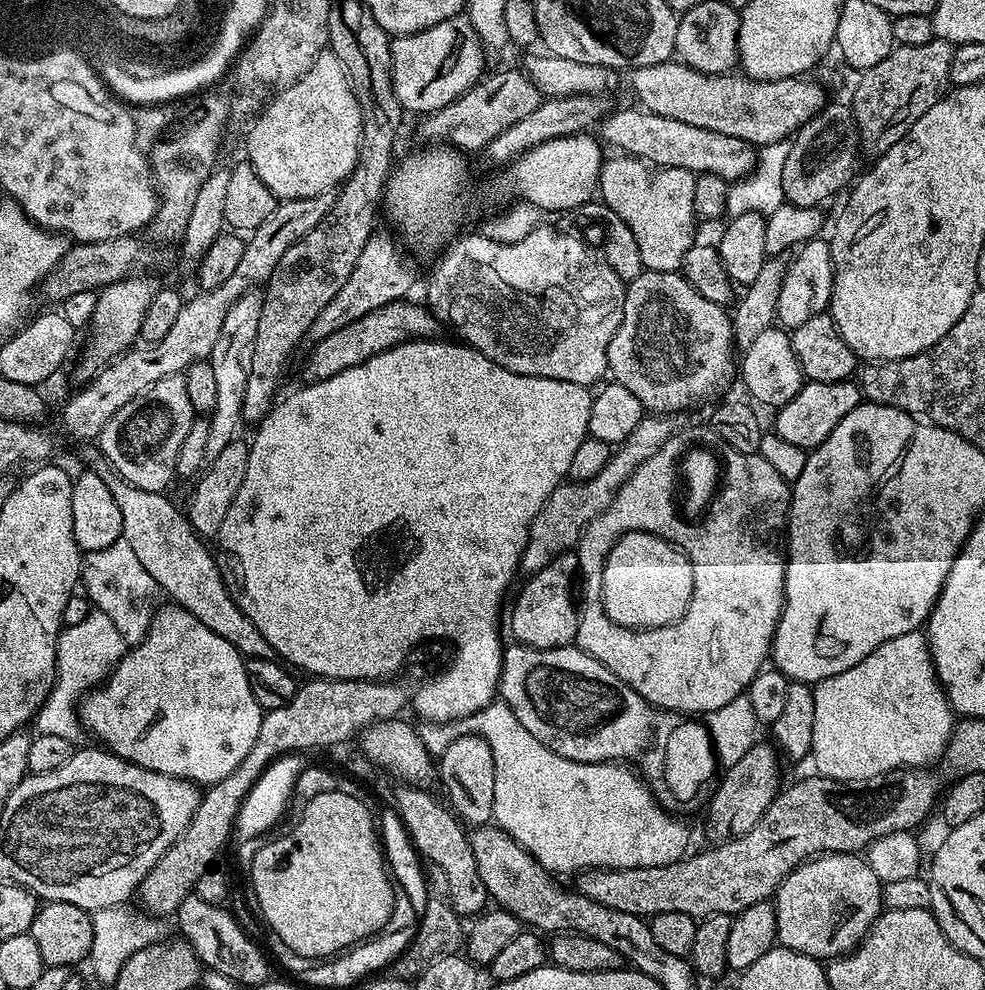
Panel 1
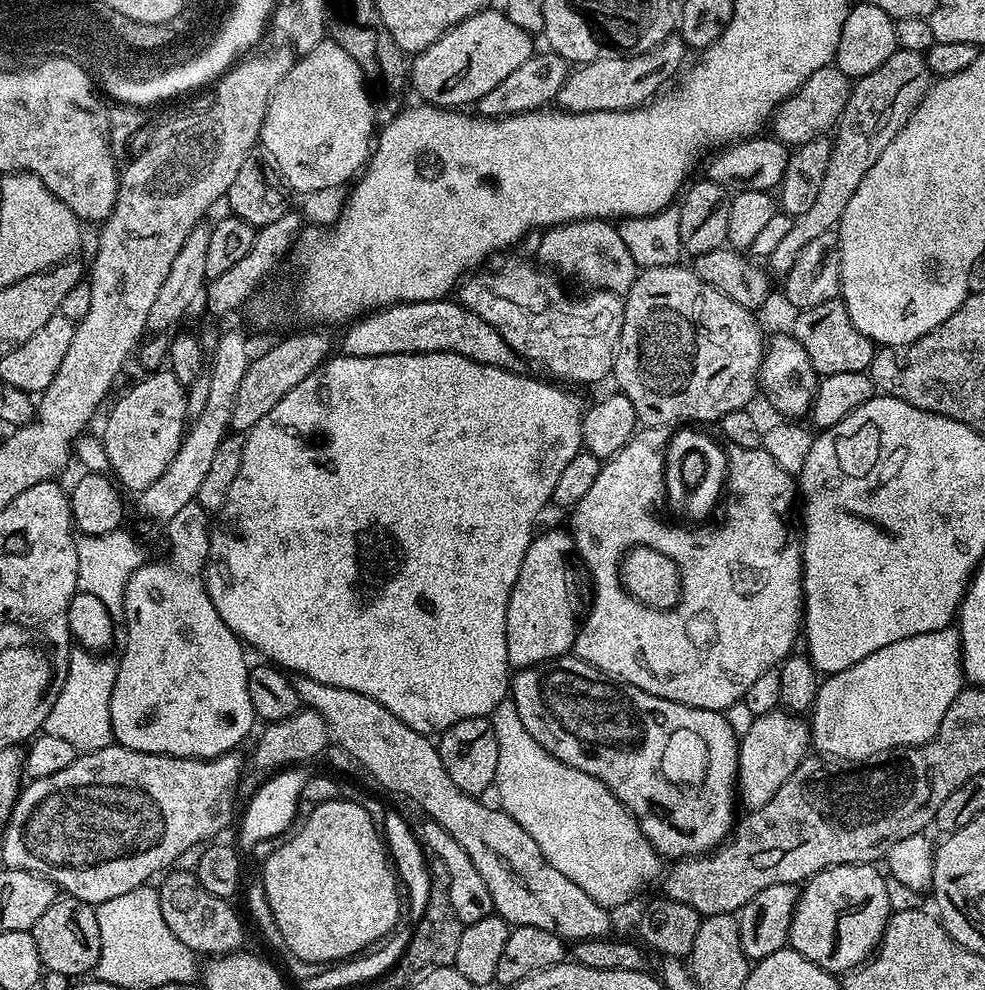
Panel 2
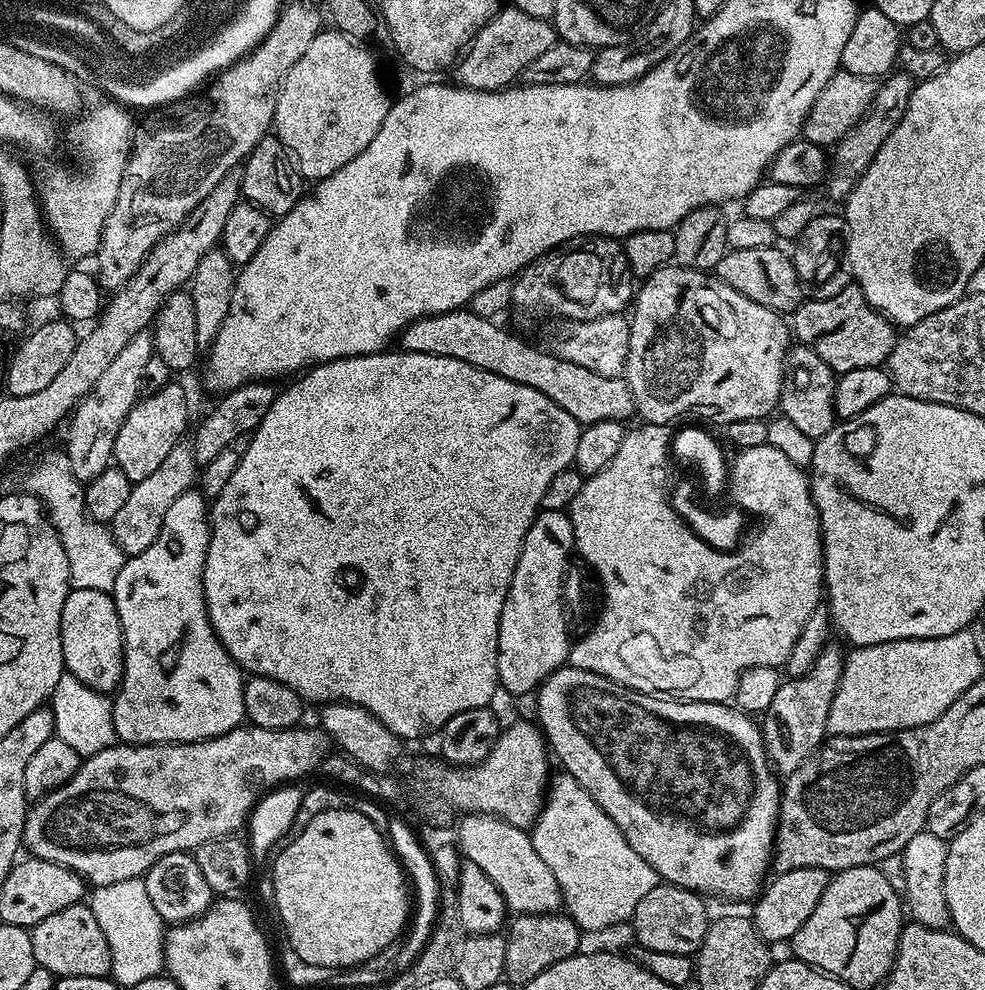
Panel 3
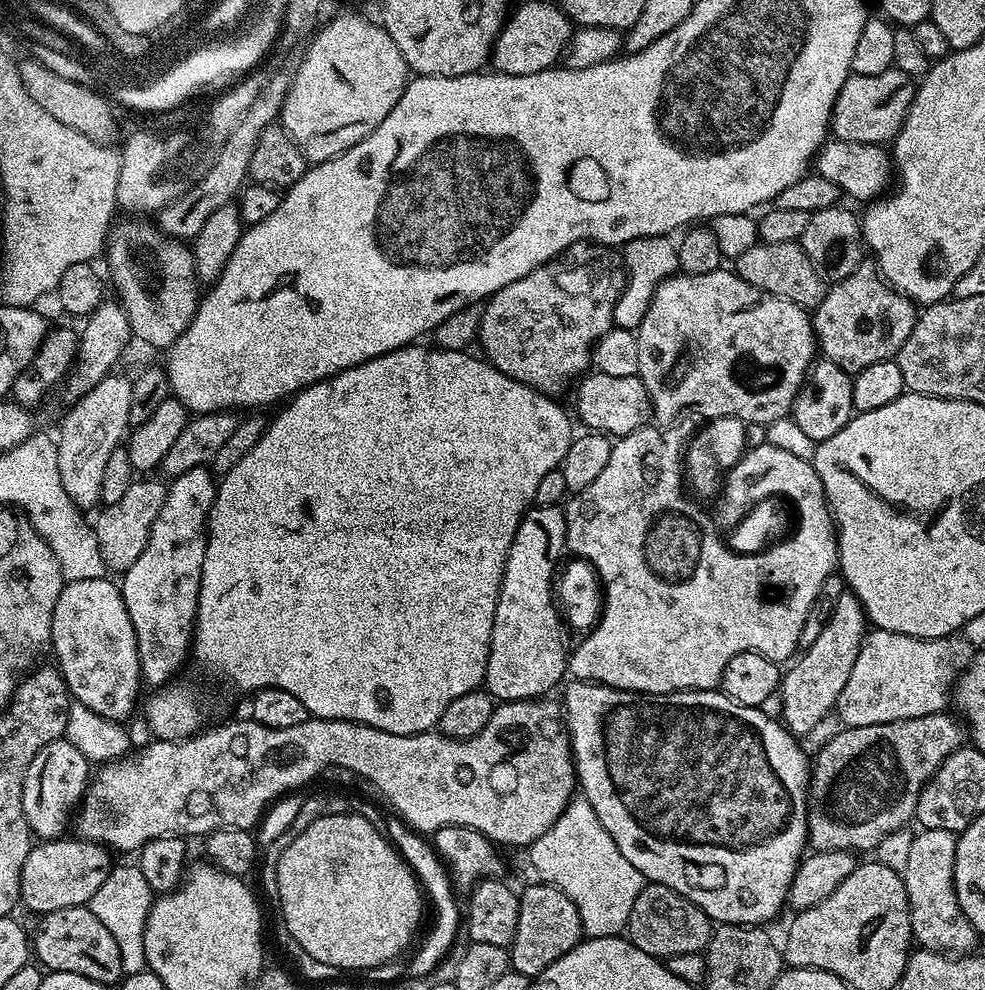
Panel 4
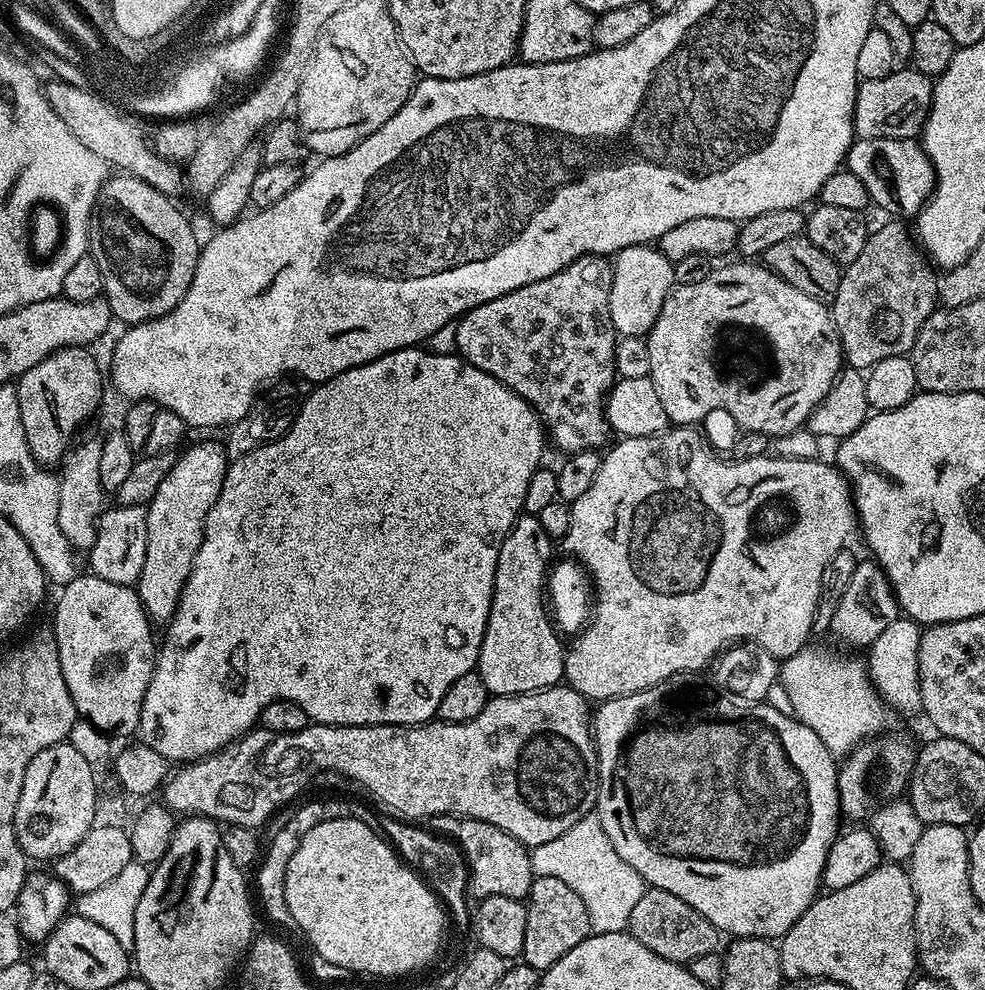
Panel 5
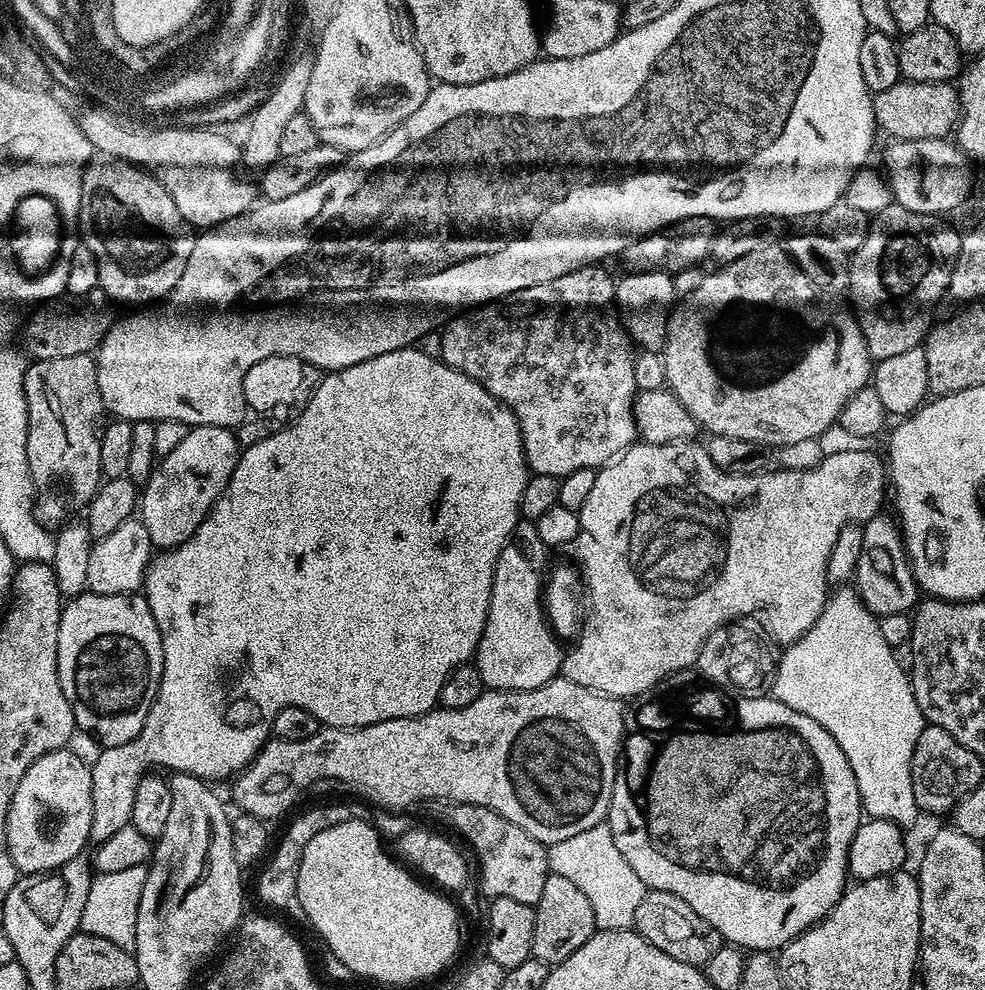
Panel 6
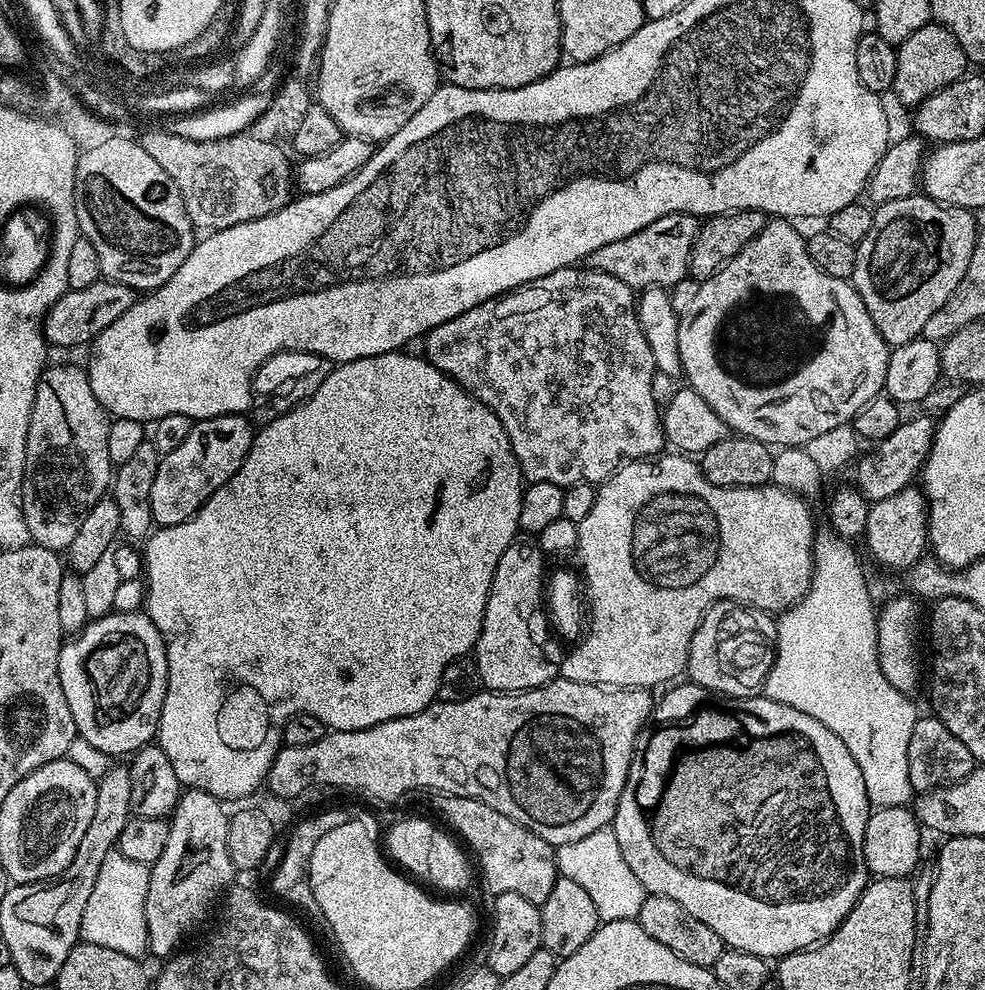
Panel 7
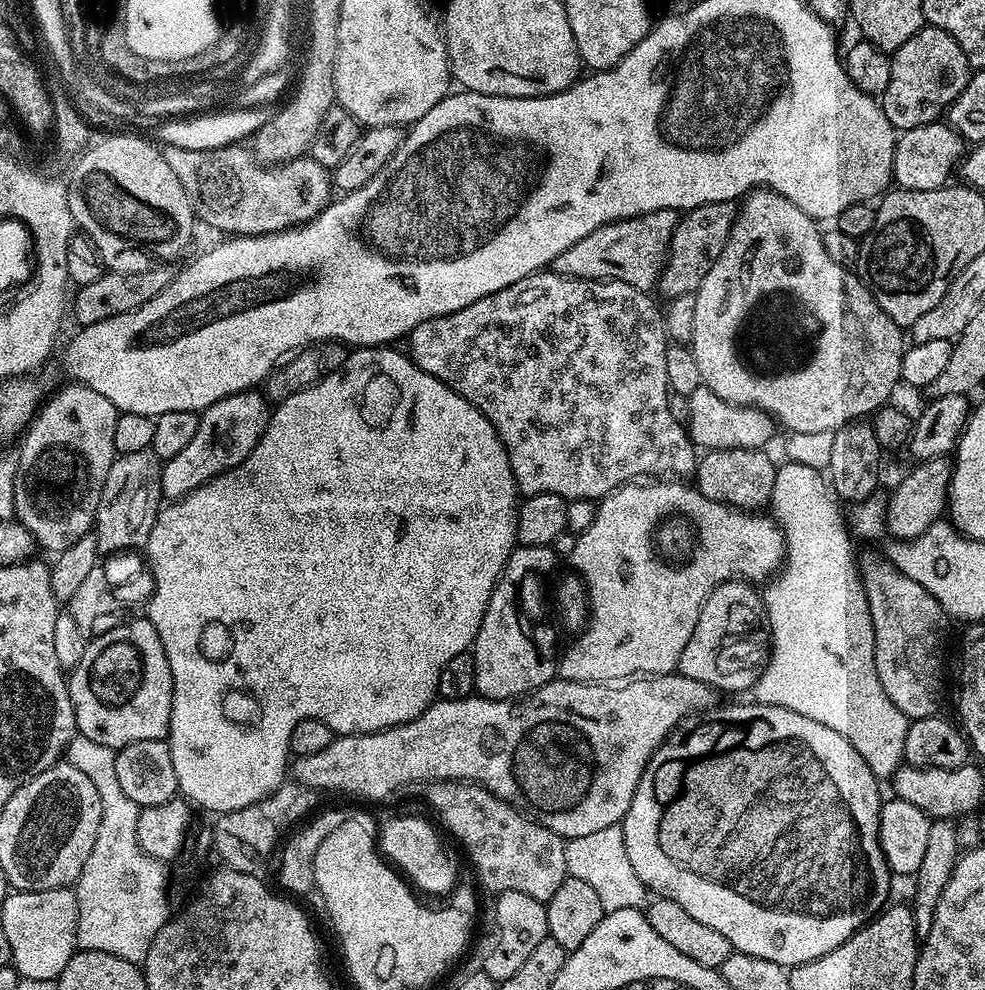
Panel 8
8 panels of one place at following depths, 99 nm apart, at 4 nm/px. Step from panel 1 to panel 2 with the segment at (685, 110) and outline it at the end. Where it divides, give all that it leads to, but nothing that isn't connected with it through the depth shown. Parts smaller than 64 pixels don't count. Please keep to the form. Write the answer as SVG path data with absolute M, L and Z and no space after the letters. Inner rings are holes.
M835 66L814 70L803 86L794 95L786 97L772 113L771 135L789 146L799 146L810 142L815 136L825 135L839 124L849 91L850 77L842 74L842 70Z

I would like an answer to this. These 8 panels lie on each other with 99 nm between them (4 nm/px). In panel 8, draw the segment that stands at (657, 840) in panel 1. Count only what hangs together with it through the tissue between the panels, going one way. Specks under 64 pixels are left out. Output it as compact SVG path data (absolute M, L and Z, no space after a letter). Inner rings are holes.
M620 824L598 830L598 834L586 834L571 841L570 872L571 875L582 878L582 882L590 882L591 888L598 893L605 912L627 908L643 909L649 903L649 888L638 878L638 874L634 874L634 866L630 866L630 858L626 858L624 829Z

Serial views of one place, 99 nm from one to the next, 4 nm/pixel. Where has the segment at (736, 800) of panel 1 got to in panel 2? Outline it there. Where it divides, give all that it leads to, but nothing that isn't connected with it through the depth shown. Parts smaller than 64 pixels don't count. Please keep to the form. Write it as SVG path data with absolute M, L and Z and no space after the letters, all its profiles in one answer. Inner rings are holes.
M787 710L767 712L764 716L753 719L748 732L739 737L740 757L738 758L738 800L745 809L751 810L766 806L778 790L782 790L782 782L798 770L798 766L810 752L810 728L804 724L799 715Z

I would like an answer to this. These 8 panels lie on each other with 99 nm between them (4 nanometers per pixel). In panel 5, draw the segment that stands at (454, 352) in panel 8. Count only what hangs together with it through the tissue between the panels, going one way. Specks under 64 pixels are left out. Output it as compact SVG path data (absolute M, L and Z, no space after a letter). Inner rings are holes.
M579 256L570 262L570 266L558 270L558 274L550 274L550 278L530 282L505 296L471 308L454 324L455 351L466 363L486 370L486 374L498 378L514 390L514 394L521 396L540 415L547 439L551 443L553 440L564 454L600 450L609 443L610 429L604 402L617 379L618 339L614 322L610 322L611 285L612 261L608 256Z

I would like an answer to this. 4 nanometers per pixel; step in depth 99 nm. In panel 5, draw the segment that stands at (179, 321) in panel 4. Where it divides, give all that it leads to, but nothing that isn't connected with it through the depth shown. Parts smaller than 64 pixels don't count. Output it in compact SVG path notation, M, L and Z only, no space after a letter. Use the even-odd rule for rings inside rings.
M112 174L100 186L96 204L92 207L88 246L90 255L102 270L103 299L108 301L113 317L119 323L121 320L121 325L141 324L170 314L170 310L182 302L186 290L190 290L190 282L194 282L202 244L196 241L191 222L172 203L173 197L163 196L137 176Z

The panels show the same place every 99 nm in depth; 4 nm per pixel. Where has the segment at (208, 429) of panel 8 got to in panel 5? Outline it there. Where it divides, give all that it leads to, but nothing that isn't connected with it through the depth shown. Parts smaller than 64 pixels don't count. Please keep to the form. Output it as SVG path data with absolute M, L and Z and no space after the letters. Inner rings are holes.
M200 440L190 444L177 455L170 474L162 478L162 486L158 486L154 498L146 505L146 562L142 562L142 574L134 587L149 620L160 626L167 625L176 613L192 563L202 546L204 523L222 490L230 463L223 443Z

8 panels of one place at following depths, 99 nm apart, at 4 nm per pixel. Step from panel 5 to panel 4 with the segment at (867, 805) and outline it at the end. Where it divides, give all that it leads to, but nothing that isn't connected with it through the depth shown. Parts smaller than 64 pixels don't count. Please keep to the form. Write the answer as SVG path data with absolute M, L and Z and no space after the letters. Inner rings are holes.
M947 711L935 712L934 714L926 714L922 718L906 718L898 722L886 722L885 724L875 724L874 726L858 726L857 728L841 727L837 736L832 736L820 748L820 753L814 756L810 764L810 775L808 777L808 843L817 852L830 852L832 850L842 850L843 852L851 852L853 854L861 854L860 852L871 853L877 846L878 842L882 842L882 838L886 838L886 834L894 834L895 832L907 829L908 823L913 823L916 807L918 806L918 798L922 794L922 790L926 786L926 782L930 782L930 778L938 770L938 766L942 766L942 762L946 762L946 758L950 758L950 754L954 754L966 740L966 728L963 723L955 715L948 716Z

